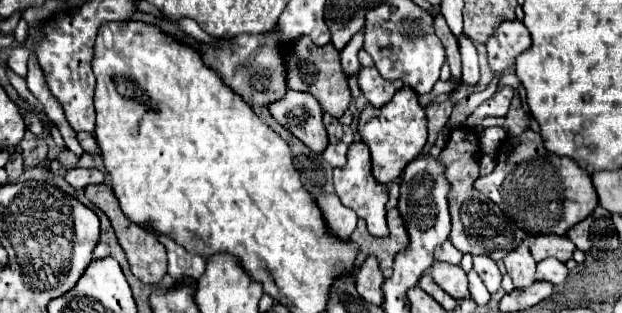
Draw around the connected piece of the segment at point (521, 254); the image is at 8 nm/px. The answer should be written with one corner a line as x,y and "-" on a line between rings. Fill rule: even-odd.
520,244
516,250
512,250
504,256
504,266
514,282
514,288
526,288
536,282
536,278
534,278
536,262
524,244

